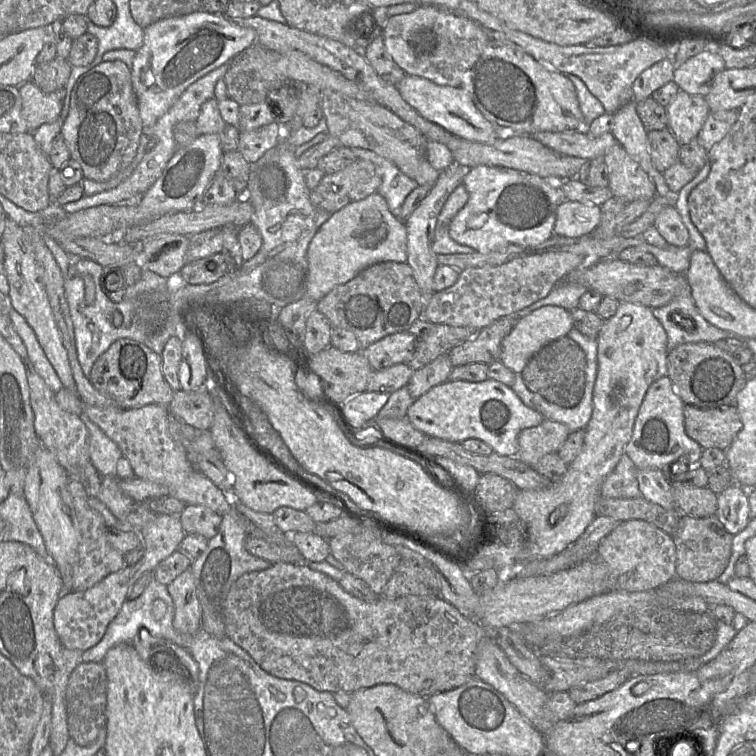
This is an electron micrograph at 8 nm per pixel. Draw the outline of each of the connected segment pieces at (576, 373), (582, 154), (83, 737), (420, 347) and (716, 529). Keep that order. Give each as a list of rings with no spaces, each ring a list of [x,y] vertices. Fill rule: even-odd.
[[[563,336],[542,347],[528,361],[521,375],[531,391],[540,392],[560,406],[569,406],[577,404],[584,395],[585,366],[586,357],[582,348],[568,336]]]
[[[575,130],[562,132],[545,131],[531,136],[560,154],[575,156],[584,160],[603,157],[617,143],[612,132],[598,137]]]
[[[82,662],[71,673],[66,690],[67,723],[70,737],[80,746],[89,746],[106,725],[107,673],[103,662]]]
[[[436,324],[429,333],[418,338],[407,364],[416,371],[474,335],[473,331],[464,327]]]
[[[716,514],[702,518],[682,515],[672,535],[676,548],[676,577],[690,582],[716,580],[728,565],[733,536]]]

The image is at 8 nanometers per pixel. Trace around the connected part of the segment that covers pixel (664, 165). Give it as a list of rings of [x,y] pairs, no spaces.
[[[669,128],[648,131],[647,139],[651,160],[661,173],[679,160],[681,145]]]

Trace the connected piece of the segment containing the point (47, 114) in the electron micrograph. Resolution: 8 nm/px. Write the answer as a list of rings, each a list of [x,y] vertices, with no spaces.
[[[30,79],[20,87],[19,91],[22,99],[22,116],[30,132],[34,132],[42,124],[53,122],[59,118],[66,87],[46,93]]]

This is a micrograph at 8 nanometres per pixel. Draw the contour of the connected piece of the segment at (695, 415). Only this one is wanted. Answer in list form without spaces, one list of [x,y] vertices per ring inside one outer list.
[[[686,404],[684,426],[687,435],[703,449],[717,447],[726,450],[743,423],[735,404],[714,408]]]

